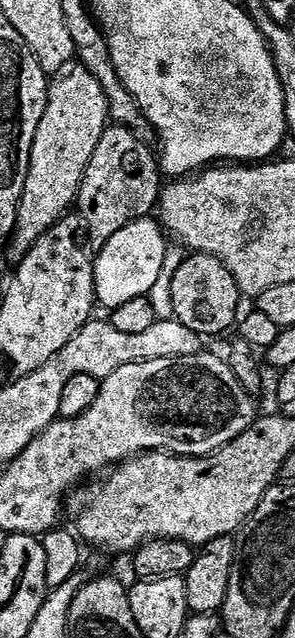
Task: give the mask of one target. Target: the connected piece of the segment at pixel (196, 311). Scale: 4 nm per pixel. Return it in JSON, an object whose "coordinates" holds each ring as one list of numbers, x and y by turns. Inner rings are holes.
{"coordinates":[[203,252,187,255,172,279,173,319,203,338,218,336,235,327,240,316,238,300,240,301,238,283,228,266,224,266,220,258]]}

